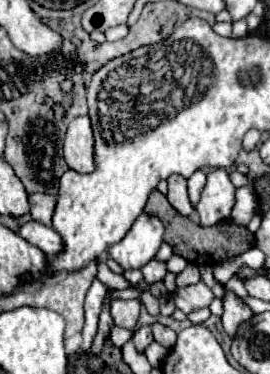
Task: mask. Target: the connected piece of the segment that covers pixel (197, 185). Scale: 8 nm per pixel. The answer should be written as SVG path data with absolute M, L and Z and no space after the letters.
M195 171L189 179L187 179L187 191L189 191L189 201L195 207L199 203L199 193L203 191L205 185L205 171Z

